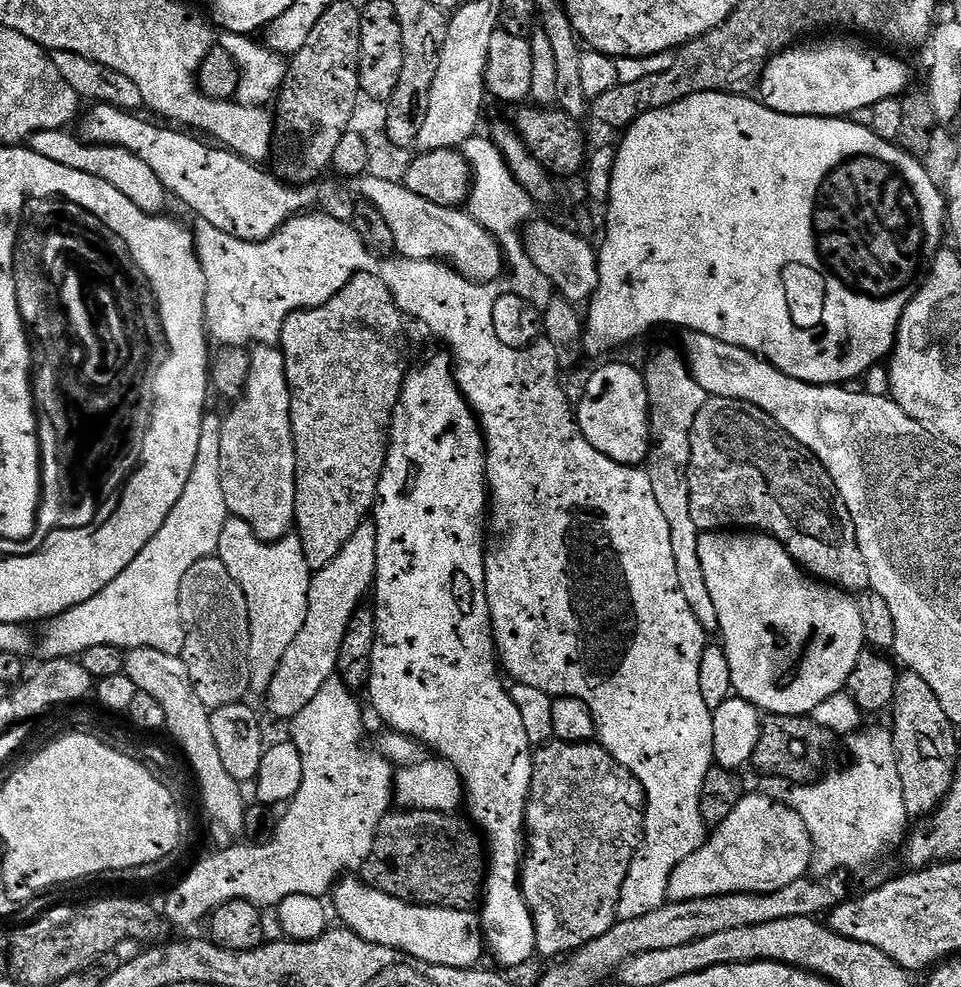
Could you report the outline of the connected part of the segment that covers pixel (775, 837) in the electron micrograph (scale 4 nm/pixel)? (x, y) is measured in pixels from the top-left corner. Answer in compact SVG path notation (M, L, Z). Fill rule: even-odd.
M744 794L736 806L733 813L721 824L714 828L714 831L704 841L703 846L694 854L690 854L673 870L672 876L668 880L668 894L673 901L678 900L700 900L704 896L725 896L735 892L773 892L782 890L782 886L790 886L790 882L798 882L809 875L812 867L812 836L808 833L806 822L787 803L779 804L776 800L771 800L768 796L750 796Z

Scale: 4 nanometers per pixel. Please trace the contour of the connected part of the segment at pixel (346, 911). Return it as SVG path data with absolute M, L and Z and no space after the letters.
M352 874L345 875L331 889L330 901L343 927L358 934L363 940L393 948L427 964L447 968L475 969L486 956L486 944L475 911L426 904L409 904L399 900Z

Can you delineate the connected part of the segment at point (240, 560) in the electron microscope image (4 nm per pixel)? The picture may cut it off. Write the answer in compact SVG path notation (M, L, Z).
M230 518L222 526L222 538L218 549L220 561L230 570L230 578L238 582L242 594L248 603L248 650L247 655L264 664L275 666L286 654L290 642L298 638L308 613L308 591L312 585L313 569L308 567L299 535L289 534L272 543L256 536L254 529L244 520Z

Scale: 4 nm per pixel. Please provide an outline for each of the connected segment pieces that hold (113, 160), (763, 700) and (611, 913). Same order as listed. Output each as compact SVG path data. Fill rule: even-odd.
M46 130L34 134L30 141L30 147L40 155L41 161L62 161L70 166L70 170L82 170L86 174L94 174L102 178L102 182L110 182L114 190L122 190L134 206L149 214L160 214L165 210L164 203L170 200L170 193L162 186L158 174L142 162L140 156L135 156L125 148L115 148L112 144L90 144L81 140L79 135L68 130Z
M736 530L729 534L727 531L706 532L699 537L698 554L701 562L702 574L705 576L706 586L710 592L710 597L714 600L714 607L718 610L718 622L720 623L719 635L724 635L722 649L727 655L727 663L730 675L732 675L732 687L735 695L741 696L744 700L749 700L752 704L747 704L744 700L730 698L722 706L715 708L712 714L712 739L720 740L740 740L740 756L745 762L751 761L752 752L758 746L758 738L762 727L762 715L756 708L761 708L764 714L774 716L808 716L826 698L830 698L834 693L841 691L851 681L855 664L859 662L861 653L866 646L866 625L864 615L860 612L860 605L855 595L849 594L839 586L833 586L827 582L821 582L813 578L805 569L801 568L775 536L769 536L759 530Z
M551 743L545 748L537 747L532 761L534 774L532 792L528 795L527 852L522 860L522 891L524 901L532 909L532 921L536 924L537 953L541 957L563 957L594 942L594 938L602 938L602 934L609 932L617 923L620 891L628 869L612 863L615 860L627 861L633 855L632 843L635 840L637 843L642 828L640 807L646 797L635 776L621 768L599 743Z

